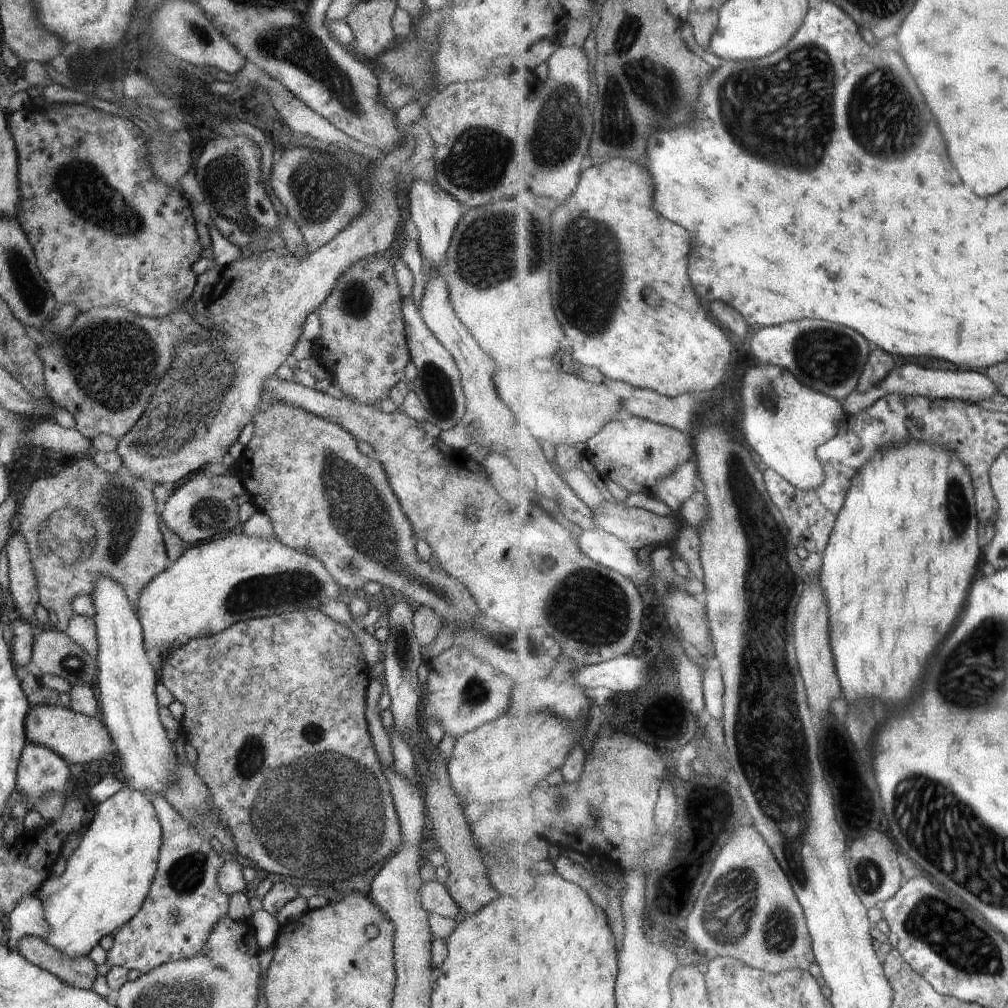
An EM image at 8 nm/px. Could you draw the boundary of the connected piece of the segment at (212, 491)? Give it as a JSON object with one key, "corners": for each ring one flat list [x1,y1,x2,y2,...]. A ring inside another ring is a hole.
{"corners":[[197,473,194,474,194,478,186,480,182,486,173,490,159,518,162,518,162,522,168,526,170,532,180,536,182,540,192,544,202,543,208,538,218,538,239,531,242,523,238,520,239,505,235,498,243,494,245,488,237,474,227,477,207,477,203,473]]}

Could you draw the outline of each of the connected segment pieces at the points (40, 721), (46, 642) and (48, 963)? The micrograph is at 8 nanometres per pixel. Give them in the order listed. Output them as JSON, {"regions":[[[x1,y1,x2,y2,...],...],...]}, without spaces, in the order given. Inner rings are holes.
{"regions":[[[42,706,29,710,25,721,26,739,46,746,68,764,109,763,115,767,115,748,101,718,89,718,64,707]],[[46,629,33,636,31,660,43,674,60,676,71,686,89,684,95,689,97,662,64,632]],[[34,936,20,938,17,952,31,964,48,970,73,988,91,990,98,975,97,966,90,957,68,959]]]}

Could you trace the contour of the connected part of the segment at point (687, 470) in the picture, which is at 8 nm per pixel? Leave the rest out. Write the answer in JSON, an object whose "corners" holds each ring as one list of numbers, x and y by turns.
{"corners":[[686,462,676,474,662,482,658,489,659,499,670,506,674,513,679,514,684,502,703,489,701,482,698,462]]}

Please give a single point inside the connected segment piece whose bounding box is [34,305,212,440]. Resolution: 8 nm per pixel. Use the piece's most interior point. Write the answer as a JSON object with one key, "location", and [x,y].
{"location":[105,380]}

